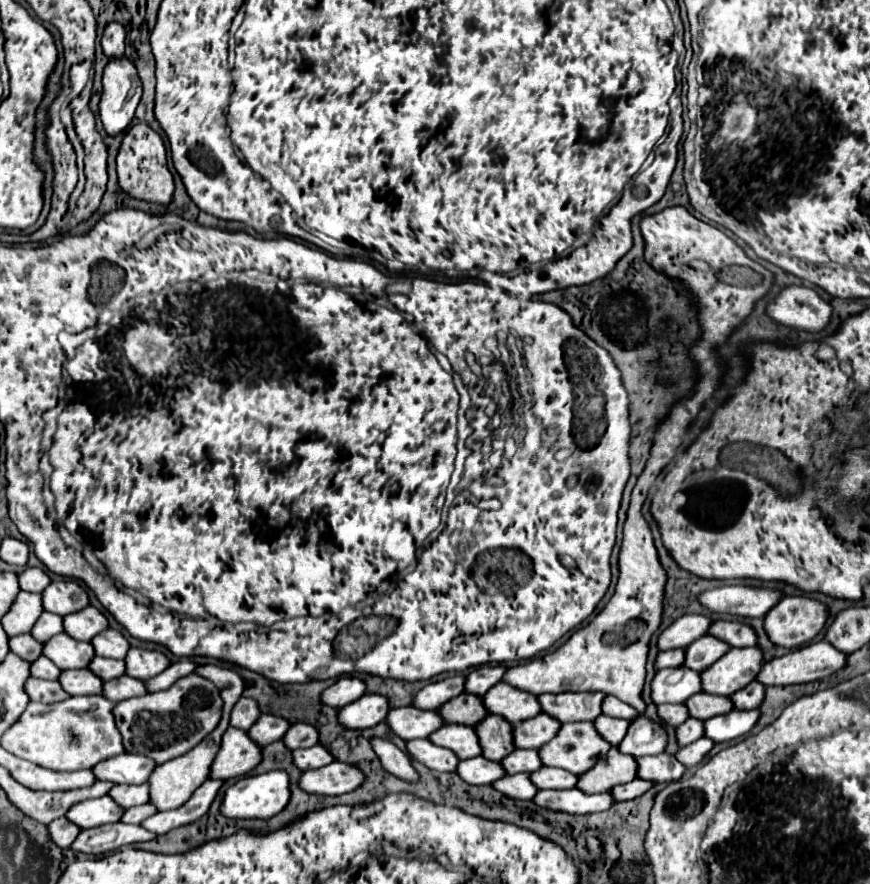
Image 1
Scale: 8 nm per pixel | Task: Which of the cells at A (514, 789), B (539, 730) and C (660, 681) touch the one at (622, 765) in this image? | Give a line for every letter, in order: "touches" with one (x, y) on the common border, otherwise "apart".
A: apart
B: apart
C: apart

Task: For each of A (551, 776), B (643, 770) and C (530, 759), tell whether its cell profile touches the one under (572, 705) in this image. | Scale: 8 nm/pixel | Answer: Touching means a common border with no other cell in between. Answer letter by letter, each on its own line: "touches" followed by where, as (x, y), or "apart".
A: apart
B: apart
C: apart

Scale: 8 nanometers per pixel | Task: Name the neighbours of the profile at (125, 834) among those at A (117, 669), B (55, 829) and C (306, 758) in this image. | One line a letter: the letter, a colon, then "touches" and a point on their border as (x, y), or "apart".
A: apart
B: touches (74, 839)
C: apart

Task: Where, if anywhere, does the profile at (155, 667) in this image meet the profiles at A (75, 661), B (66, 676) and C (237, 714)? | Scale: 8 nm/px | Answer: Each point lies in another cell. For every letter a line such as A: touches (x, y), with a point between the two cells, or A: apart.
A: apart
B: apart
C: apart

